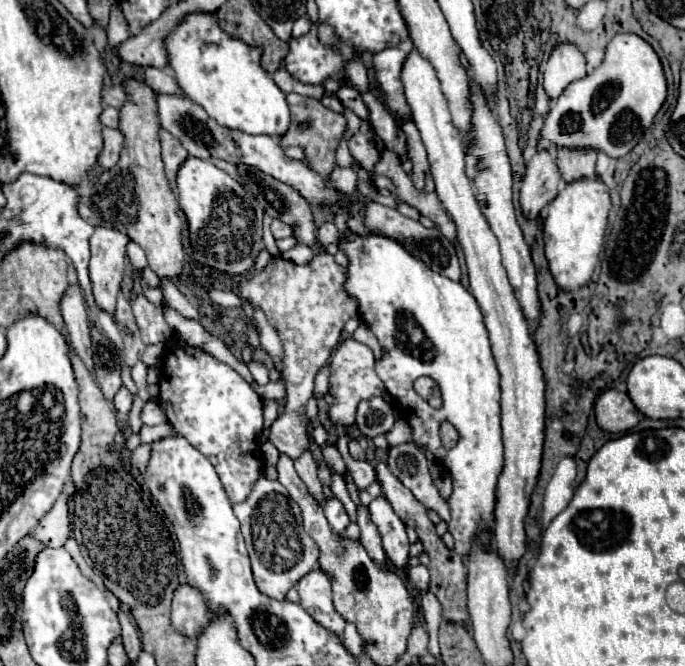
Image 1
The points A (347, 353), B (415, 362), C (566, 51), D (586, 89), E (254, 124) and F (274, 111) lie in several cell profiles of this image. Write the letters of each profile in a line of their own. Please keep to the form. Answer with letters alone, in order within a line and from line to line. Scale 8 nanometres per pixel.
A
B
C
D
E F

